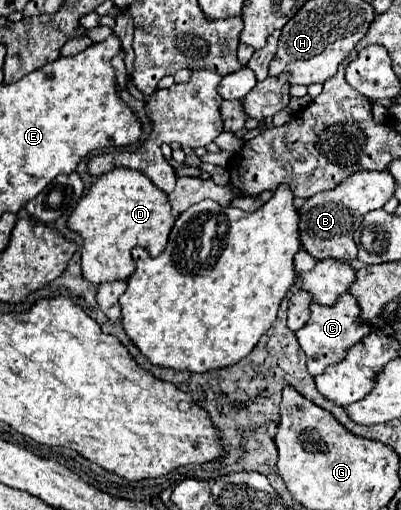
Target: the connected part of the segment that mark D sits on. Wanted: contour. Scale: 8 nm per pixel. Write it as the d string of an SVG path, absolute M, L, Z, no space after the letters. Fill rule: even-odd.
M117 168L101 174L69 216L69 226L81 232L85 240L81 268L83 276L93 284L127 280L135 270L135 260L131 256L135 246L147 248L153 258L159 256L167 246L173 224L175 214L167 194L157 188L147 174L129 168Z

